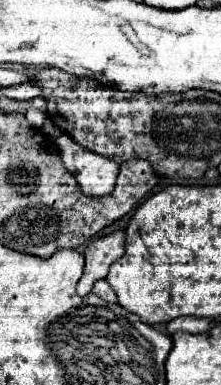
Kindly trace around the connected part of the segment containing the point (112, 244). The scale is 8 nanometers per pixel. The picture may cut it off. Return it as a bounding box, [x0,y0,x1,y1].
[78,229,124,295]

